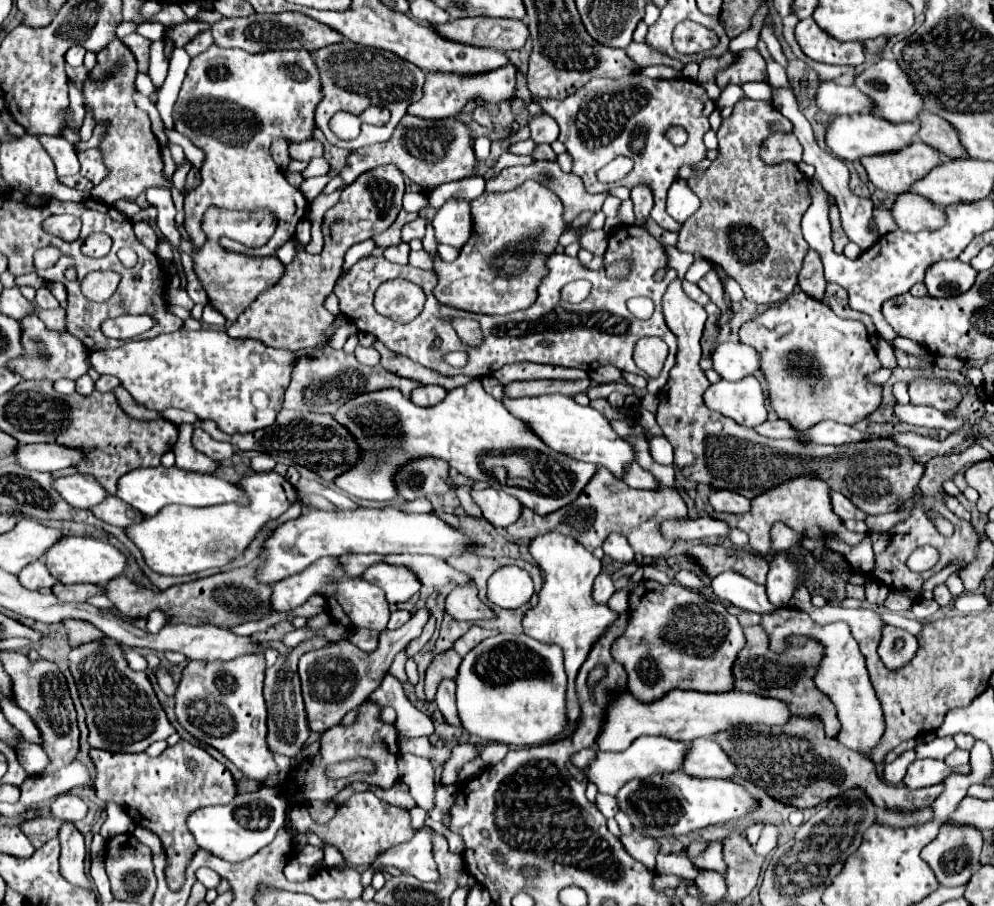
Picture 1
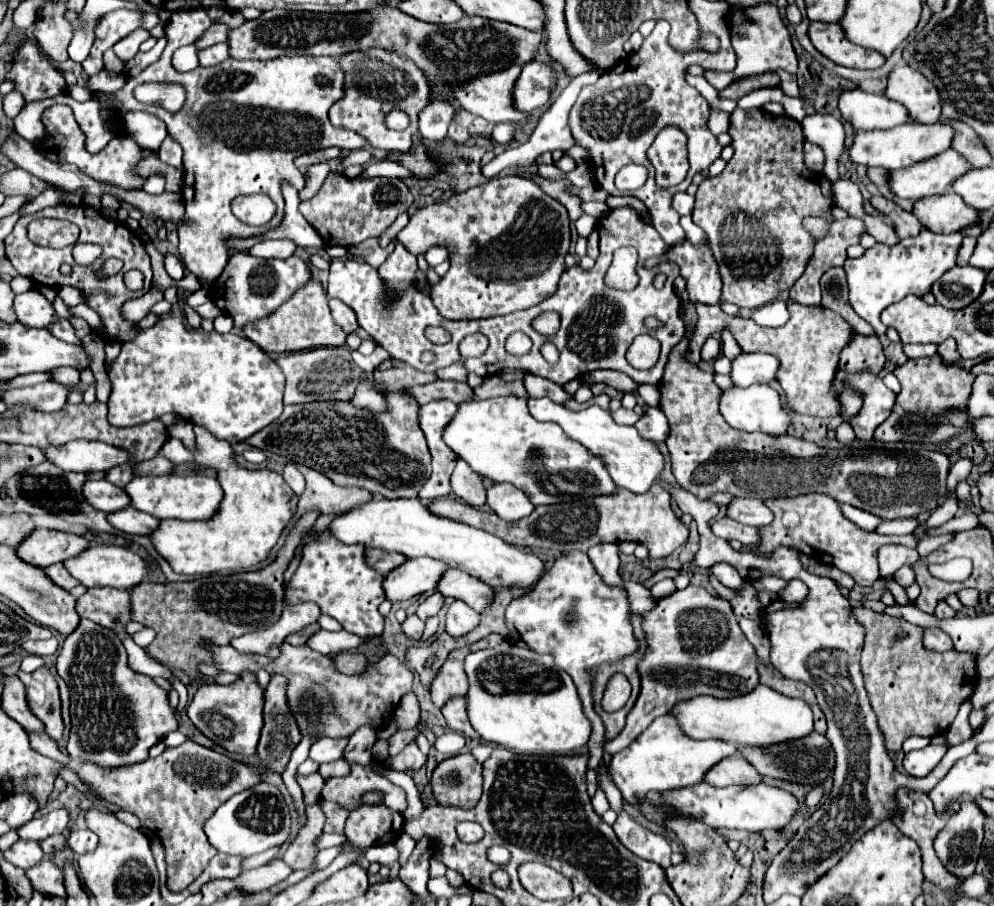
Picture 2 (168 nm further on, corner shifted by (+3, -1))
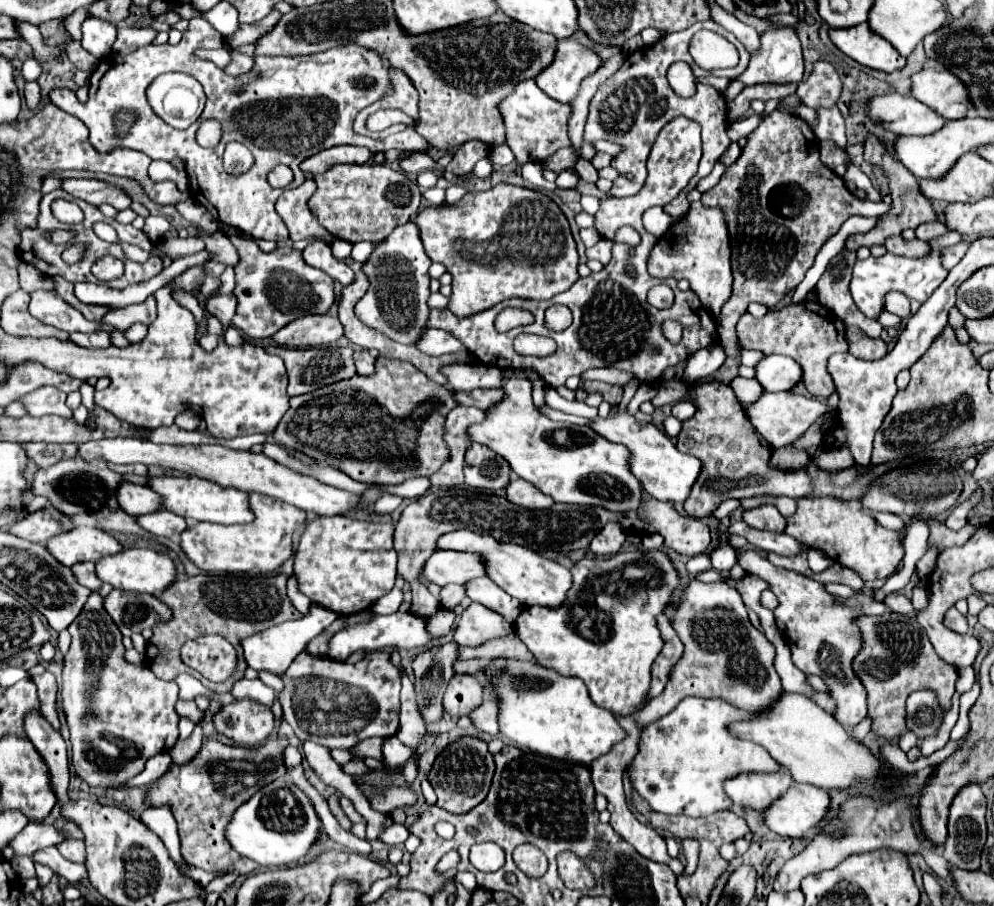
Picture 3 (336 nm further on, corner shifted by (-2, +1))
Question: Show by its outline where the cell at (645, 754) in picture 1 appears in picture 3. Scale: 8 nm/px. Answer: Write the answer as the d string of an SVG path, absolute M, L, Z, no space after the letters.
M684 697L672 713L656 719L642 731L640 751L628 771L634 789L654 811L666 815L706 817L730 809L722 787L726 779L742 773L784 771L764 747L738 739L728 731L734 721L752 721L756 717L756 713L738 709L722 699Z

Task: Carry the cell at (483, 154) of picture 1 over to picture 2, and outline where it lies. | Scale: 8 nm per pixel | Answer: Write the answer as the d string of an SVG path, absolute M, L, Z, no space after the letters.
M433 245L427 249L425 259L429 265L439 265L441 261L445 261L449 257L449 249L445 245Z

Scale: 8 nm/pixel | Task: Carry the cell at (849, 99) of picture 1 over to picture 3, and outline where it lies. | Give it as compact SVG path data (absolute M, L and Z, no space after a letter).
M898 93L878 95L870 99L868 117L880 121L898 135L930 135L944 127L946 119L914 97Z

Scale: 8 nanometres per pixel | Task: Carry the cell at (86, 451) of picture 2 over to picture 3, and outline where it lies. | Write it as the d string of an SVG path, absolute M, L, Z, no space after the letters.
M114 437L114 439L98 439L80 445L80 457L86 461L104 459L108 463L142 463L142 465L160 465L166 469L178 469L188 475L198 475L202 479L214 481L222 487L234 487L246 493L262 493L290 505L304 509L308 515L348 515L362 503L360 493L350 493L338 487L330 487L320 483L314 477L302 475L290 467L276 463L264 453L238 451L222 445L156 445L144 439L132 437Z

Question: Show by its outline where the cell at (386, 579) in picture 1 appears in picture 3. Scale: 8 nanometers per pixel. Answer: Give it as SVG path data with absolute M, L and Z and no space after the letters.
M436 551L426 567L424 577L440 587L448 583L468 583L476 577L486 575L484 559L478 553L468 551Z

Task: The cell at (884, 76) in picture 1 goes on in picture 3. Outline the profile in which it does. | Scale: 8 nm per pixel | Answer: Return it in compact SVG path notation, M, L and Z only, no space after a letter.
M924 69L912 77L912 95L946 119L962 119L972 109L970 93L948 69Z

